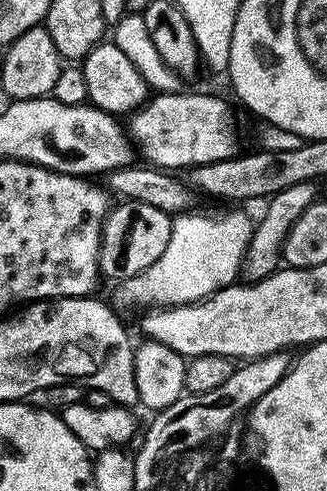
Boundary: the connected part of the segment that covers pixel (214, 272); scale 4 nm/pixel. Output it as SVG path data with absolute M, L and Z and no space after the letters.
M229 211L226 215L217 215L212 219L209 215L197 215L198 213L182 213L173 219L171 225L171 241L167 241L167 249L163 249L163 257L155 261L142 275L136 275L124 280L117 291L117 299L127 306L133 307L138 303L141 309L153 309L158 305L180 307L182 303L197 303L200 299L206 299L208 295L214 295L222 291L224 287L232 287L238 282L242 274L242 262L249 241L252 239L254 220L249 220L245 211Z

